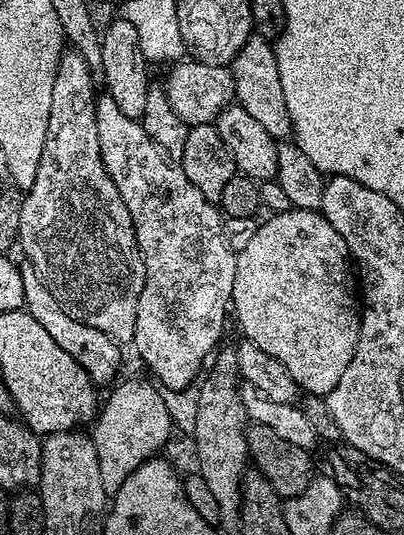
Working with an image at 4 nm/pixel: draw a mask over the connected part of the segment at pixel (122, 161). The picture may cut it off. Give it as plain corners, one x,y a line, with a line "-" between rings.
104,94
97,99
96,121
102,162
130,210
146,266
132,344
164,388
193,387
206,361
217,351
224,319
230,316
236,253
224,237
222,213
169,161
140,120
126,118
118,110
114,98

